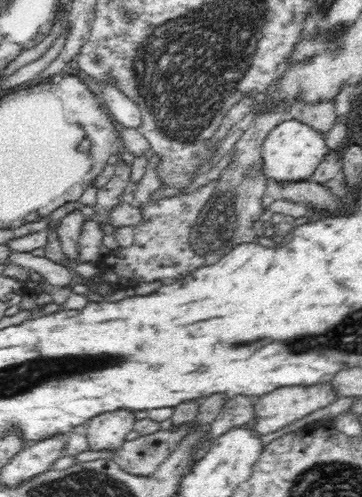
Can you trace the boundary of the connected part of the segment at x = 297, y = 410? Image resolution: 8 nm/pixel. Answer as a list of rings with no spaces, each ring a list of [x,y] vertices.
[[[329,379],[312,386],[276,388],[276,390],[272,390],[272,392],[257,398],[254,405],[253,418],[256,418],[256,426],[253,427],[254,431],[260,436],[279,431],[297,420],[316,412],[319,408],[332,404],[336,399],[338,399],[337,392],[333,390]]]

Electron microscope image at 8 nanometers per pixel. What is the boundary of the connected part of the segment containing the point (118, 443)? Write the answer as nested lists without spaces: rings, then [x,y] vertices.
[[[116,410],[96,416],[86,424],[86,437],[90,451],[118,451],[126,441],[126,436],[135,424],[134,412]]]

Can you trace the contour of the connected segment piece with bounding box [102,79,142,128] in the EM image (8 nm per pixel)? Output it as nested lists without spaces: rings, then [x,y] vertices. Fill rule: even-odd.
[[[109,79],[102,88],[104,105],[107,106],[111,118],[122,124],[124,128],[140,128],[142,124],[139,106],[119,91],[116,83]]]

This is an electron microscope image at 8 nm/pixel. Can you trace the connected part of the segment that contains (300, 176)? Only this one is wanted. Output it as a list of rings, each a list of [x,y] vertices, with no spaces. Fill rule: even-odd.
[[[284,120],[273,128],[264,139],[262,147],[262,172],[265,178],[270,178],[279,184],[282,182],[298,182],[309,180],[313,172],[324,160],[329,148],[326,146],[326,137],[307,124],[297,120]]]

